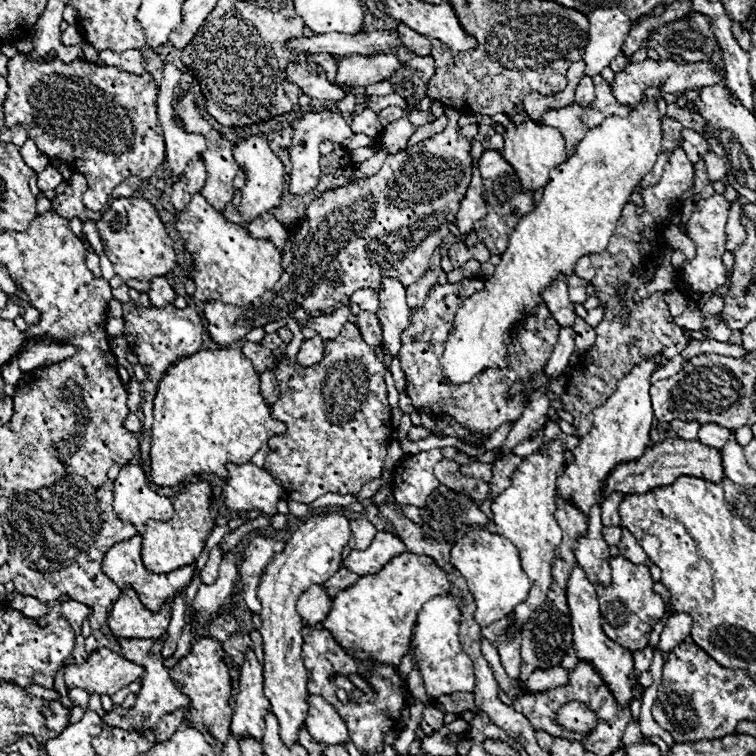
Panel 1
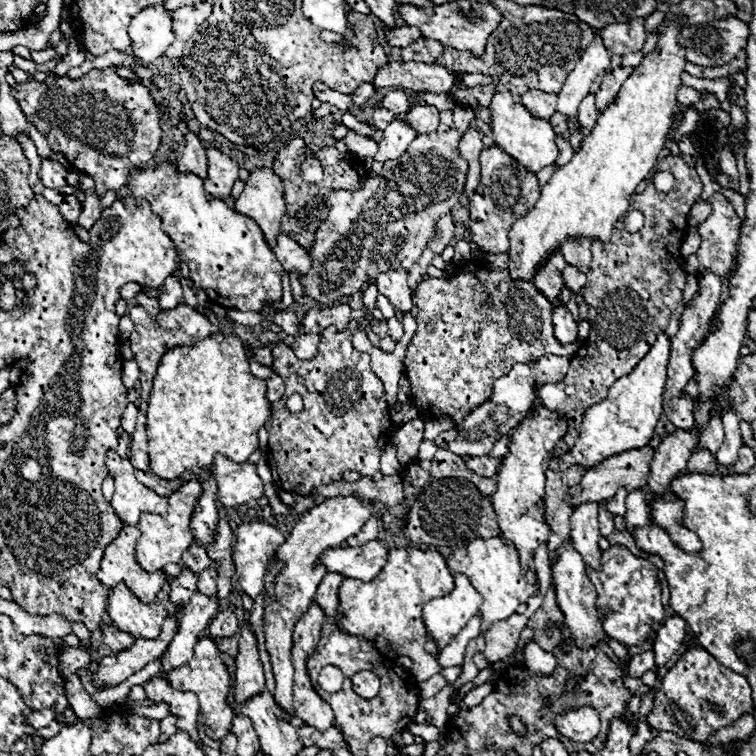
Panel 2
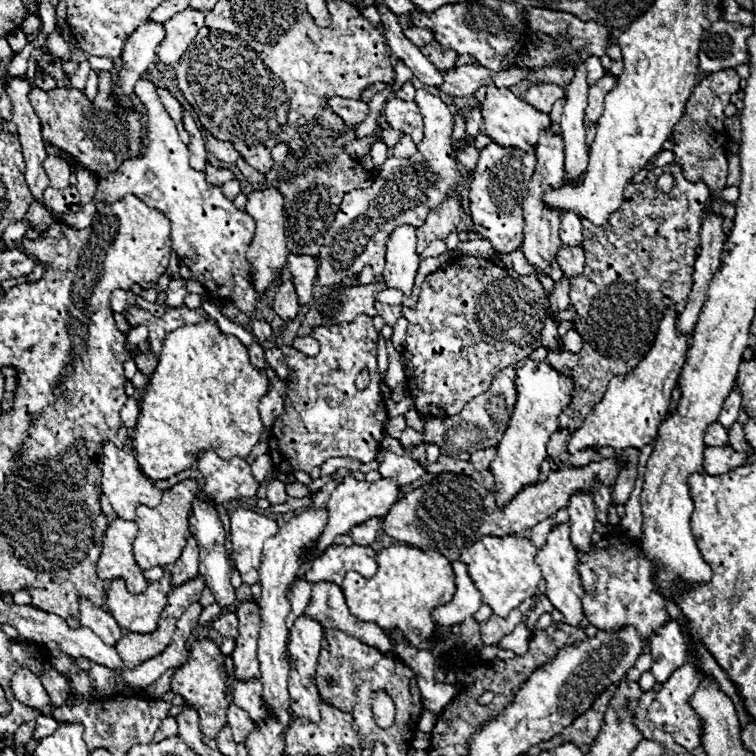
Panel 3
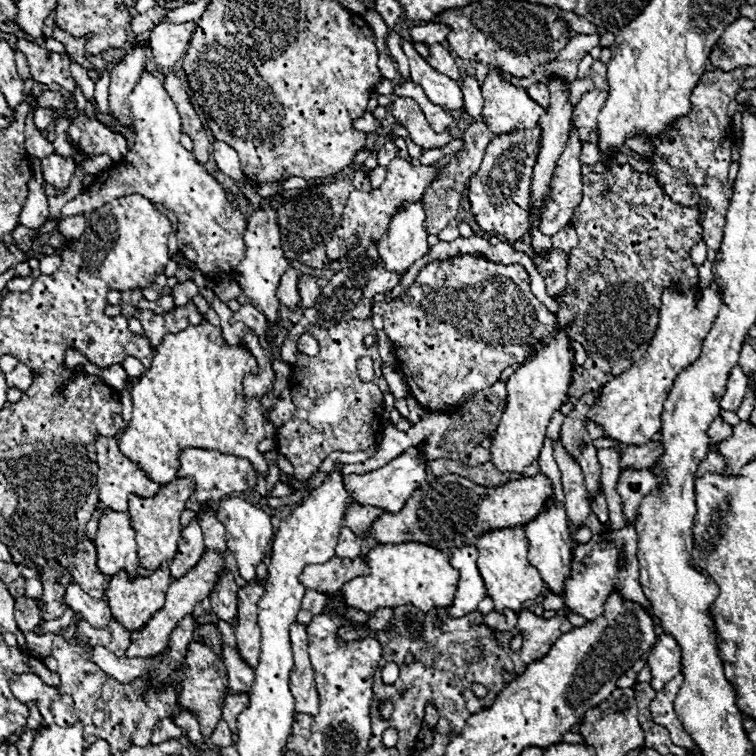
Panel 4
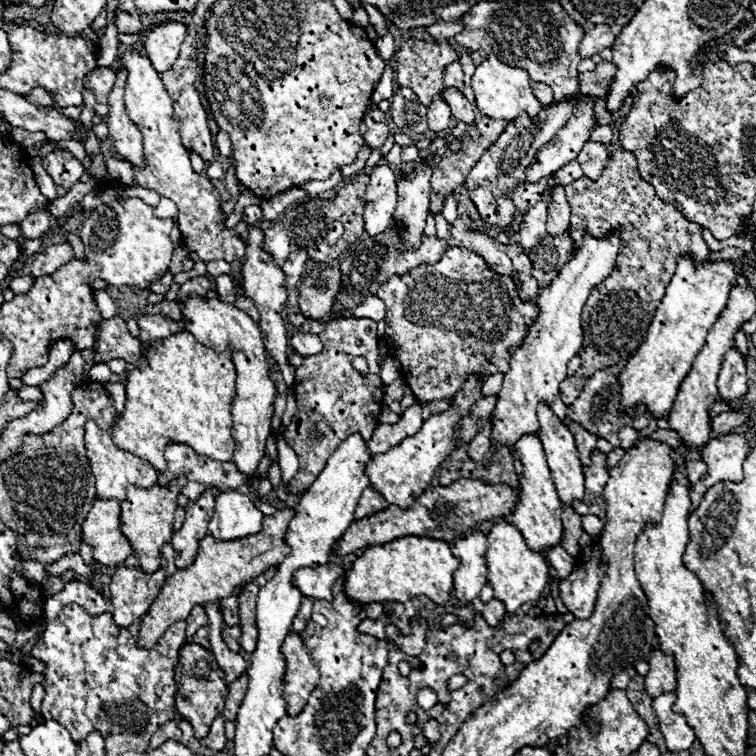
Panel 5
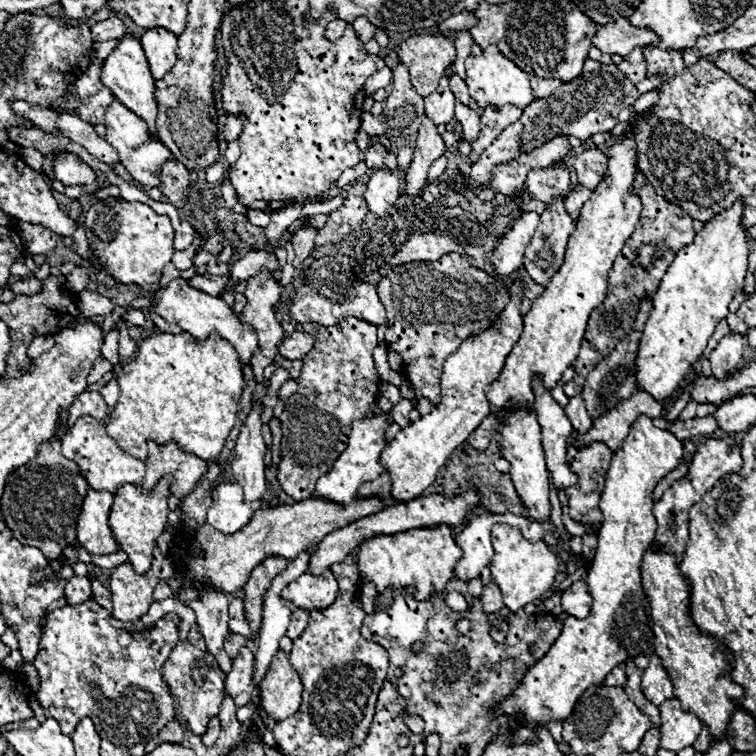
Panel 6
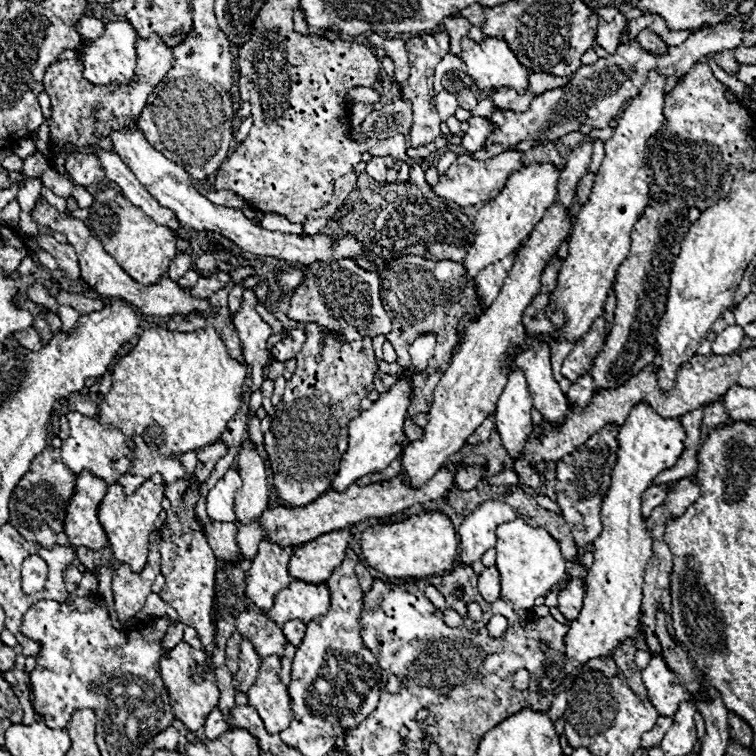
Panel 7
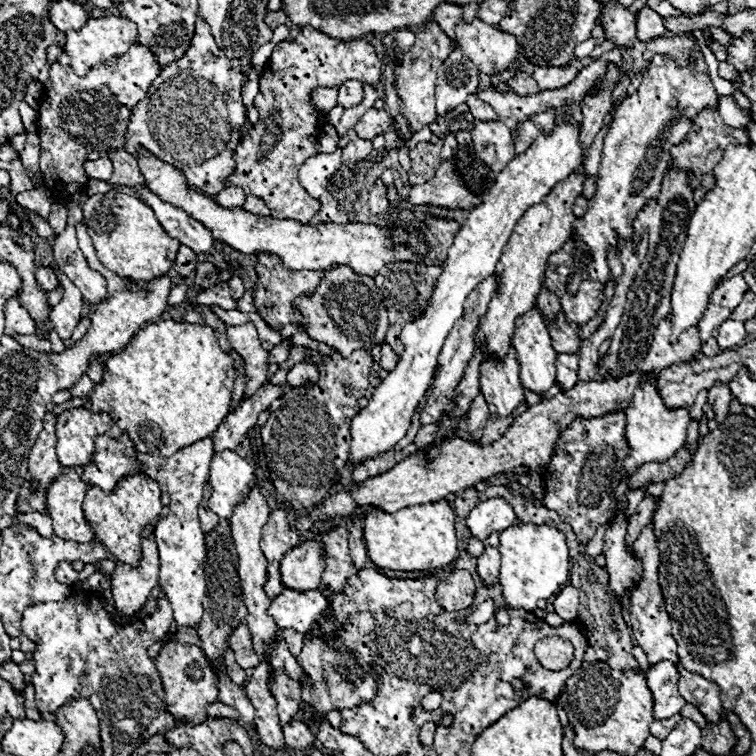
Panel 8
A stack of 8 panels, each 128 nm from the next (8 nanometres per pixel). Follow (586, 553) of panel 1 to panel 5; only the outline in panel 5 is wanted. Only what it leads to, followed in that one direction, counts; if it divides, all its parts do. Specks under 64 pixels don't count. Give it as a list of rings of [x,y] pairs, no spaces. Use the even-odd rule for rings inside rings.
[[[544,404],[538,406],[538,420],[540,420],[540,442],[544,444],[544,454],[548,458],[548,468],[552,472],[560,500],[566,506],[572,506],[572,502],[582,502],[582,498],[584,498],[584,472],[582,472],[580,456],[578,456],[578,450],[576,450],[576,444],[574,444],[570,430]]]

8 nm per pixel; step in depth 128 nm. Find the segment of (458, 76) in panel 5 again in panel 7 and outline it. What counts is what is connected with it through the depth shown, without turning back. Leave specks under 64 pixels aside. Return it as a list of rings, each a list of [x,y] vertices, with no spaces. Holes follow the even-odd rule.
[[[464,88],[464,90],[458,94],[458,104],[460,104],[460,108],[472,112],[472,110],[476,108],[476,104],[478,104],[476,94],[474,94],[470,88]]]

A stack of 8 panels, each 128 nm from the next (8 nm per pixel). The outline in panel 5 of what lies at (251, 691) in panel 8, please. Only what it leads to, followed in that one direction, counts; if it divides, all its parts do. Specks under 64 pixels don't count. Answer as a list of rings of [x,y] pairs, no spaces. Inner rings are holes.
[[[290,632],[282,646],[286,656],[286,690],[284,698],[288,702],[288,714],[298,716],[308,704],[310,694],[316,690],[320,682],[318,668],[310,660],[310,652],[306,650],[302,636]]]

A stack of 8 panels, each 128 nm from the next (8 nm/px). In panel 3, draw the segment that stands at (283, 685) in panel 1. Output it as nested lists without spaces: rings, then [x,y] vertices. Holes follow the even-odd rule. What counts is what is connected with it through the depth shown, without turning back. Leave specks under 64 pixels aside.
[[[344,478],[342,484],[338,484],[334,488],[334,492],[330,494],[328,502],[326,502],[326,512],[328,512],[328,522],[316,542],[316,546],[312,548],[312,552],[322,552],[324,548],[332,546],[334,538],[340,534],[348,534],[354,526],[362,524],[364,520],[370,518],[382,518],[390,512],[390,508],[396,504],[398,500],[398,492],[400,492],[400,484],[396,482],[396,478],[382,478],[376,484],[368,484],[368,482],[358,482],[354,478]],[[298,578],[294,586],[290,586],[290,614],[286,616],[286,626],[292,628],[294,620],[304,614],[304,608],[310,602],[312,594],[312,582],[306,582],[306,578]]]

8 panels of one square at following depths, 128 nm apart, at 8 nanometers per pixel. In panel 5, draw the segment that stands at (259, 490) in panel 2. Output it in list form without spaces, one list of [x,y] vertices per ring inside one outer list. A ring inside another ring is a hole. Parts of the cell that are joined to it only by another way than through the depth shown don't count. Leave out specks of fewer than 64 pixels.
[[[170,444],[170,446],[166,446],[164,456],[166,456],[166,462],[168,462],[168,470],[166,470],[166,474],[160,474],[160,484],[166,484],[166,480],[174,480],[178,476],[186,476],[188,484],[182,488],[182,494],[188,500],[198,500],[204,494],[204,490],[208,490],[208,488],[218,488],[218,490],[226,492],[226,490],[236,490],[238,486],[248,482],[246,474],[242,474],[234,466],[234,462],[220,462],[220,460],[200,456],[186,444]]]

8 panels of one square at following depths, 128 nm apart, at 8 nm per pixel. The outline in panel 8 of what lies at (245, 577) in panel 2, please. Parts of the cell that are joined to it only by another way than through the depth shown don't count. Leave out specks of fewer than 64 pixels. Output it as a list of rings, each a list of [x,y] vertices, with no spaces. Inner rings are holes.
[[[224,450],[216,454],[210,462],[210,478],[214,492],[208,500],[208,508],[220,518],[228,520],[240,494],[250,490],[250,484],[256,480],[254,468],[240,458],[236,452]]]

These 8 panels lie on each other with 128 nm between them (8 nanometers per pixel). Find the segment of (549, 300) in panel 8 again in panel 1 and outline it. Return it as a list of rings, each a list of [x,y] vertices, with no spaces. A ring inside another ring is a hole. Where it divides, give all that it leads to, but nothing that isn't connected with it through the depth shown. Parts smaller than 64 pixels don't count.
[[[560,328],[560,336],[558,336],[558,344],[554,346],[552,350],[552,356],[550,356],[550,362],[546,364],[546,378],[560,378],[562,372],[566,370],[566,366],[570,364],[570,358],[572,354],[576,352],[576,346],[574,346],[574,330],[572,328]]]

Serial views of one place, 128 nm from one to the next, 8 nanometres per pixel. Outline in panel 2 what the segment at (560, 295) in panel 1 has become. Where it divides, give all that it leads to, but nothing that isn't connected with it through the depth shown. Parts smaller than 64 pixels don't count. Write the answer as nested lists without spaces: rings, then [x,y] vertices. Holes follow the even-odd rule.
[[[556,252],[550,258],[550,262],[534,278],[534,286],[538,286],[538,290],[542,290],[542,294],[546,294],[546,298],[550,298],[550,304],[554,308],[558,308],[562,304],[560,292],[564,288],[564,278],[562,278],[564,268],[566,268],[566,260],[560,252]]]

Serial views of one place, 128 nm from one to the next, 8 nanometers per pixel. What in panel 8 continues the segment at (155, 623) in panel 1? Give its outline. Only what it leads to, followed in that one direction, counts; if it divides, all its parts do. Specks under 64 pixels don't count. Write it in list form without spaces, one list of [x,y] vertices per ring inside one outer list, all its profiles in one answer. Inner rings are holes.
[[[154,536],[142,540],[142,562],[138,568],[128,564],[116,564],[112,574],[112,596],[116,604],[116,612],[120,616],[130,616],[138,612],[146,598],[150,596],[152,588],[158,584],[160,572],[160,558]]]

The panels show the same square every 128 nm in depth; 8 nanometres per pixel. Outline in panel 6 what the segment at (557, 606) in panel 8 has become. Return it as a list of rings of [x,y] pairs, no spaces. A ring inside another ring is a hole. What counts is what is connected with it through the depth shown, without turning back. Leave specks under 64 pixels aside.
[[[586,578],[574,582],[564,594],[562,594],[562,610],[574,618],[586,618],[590,614],[592,598],[588,592]]]

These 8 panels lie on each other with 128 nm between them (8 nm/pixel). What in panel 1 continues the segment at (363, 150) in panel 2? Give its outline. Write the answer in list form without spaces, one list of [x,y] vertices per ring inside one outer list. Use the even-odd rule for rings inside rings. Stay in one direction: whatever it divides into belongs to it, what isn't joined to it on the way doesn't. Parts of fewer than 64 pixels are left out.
[[[308,112],[306,116],[292,122],[292,144],[290,144],[290,160],[292,160],[292,172],[290,172],[289,191],[292,194],[310,194],[318,186],[320,180],[320,144],[324,141],[341,143],[344,138],[352,136],[354,132],[344,122],[340,114],[330,112]]]

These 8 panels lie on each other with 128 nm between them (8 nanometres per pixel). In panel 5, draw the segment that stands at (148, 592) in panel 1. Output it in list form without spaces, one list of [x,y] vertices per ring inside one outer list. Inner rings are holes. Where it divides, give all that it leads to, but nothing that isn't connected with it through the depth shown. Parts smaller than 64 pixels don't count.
[[[96,498],[82,526],[82,538],[92,546],[94,560],[108,568],[124,564],[134,554],[128,538],[120,530],[120,504],[114,500]]]

